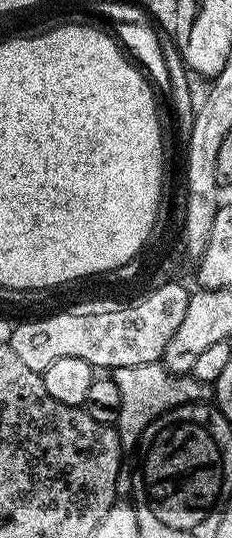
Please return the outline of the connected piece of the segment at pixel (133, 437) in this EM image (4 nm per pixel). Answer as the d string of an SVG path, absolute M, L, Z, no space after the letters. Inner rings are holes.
M156 361L135 367L119 367L112 370L111 376L123 399L115 428L121 436L122 450L125 451L132 450L140 442L143 431L156 417L163 416L170 409L178 409L181 405L212 402L215 397L215 389L210 382L200 381L191 375L171 375L164 364Z

